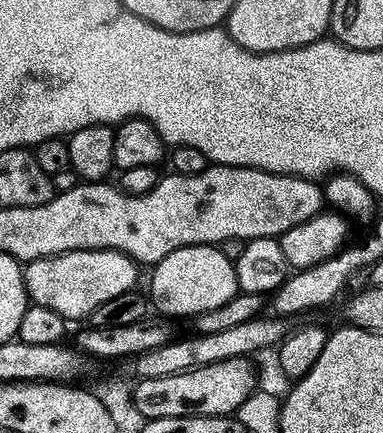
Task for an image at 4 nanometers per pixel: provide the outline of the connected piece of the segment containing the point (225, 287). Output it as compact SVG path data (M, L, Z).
M187 245L178 251L170 251L170 255L159 261L151 273L151 304L172 317L195 318L199 313L222 307L238 293L235 264L226 259L216 245Z

